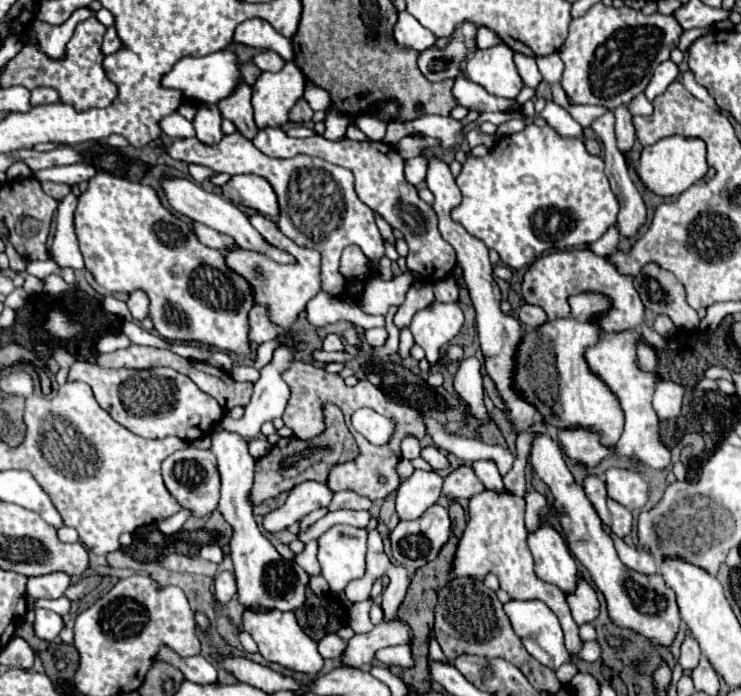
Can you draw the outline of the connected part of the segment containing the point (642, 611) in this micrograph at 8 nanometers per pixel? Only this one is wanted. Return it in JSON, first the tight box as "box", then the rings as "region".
{"box":[531,435,681,645],"region":[[[539,435],[533,441],[531,465],[535,473],[547,483],[555,505],[563,511],[561,529],[569,541],[569,549],[583,563],[583,567],[591,573],[593,585],[603,593],[607,601],[609,617],[613,619],[613,623],[625,629],[633,629],[635,633],[647,637],[655,645],[671,645],[681,625],[681,617],[679,617],[675,595],[665,585],[663,577],[661,575],[641,575],[621,563],[611,537],[601,529],[601,519],[597,511],[585,497],[583,487],[575,483],[571,471],[567,469],[563,461],[563,453],[559,445],[551,437]]]}

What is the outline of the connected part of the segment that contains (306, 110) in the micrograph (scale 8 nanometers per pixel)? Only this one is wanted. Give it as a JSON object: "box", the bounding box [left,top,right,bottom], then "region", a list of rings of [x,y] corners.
{"box":[289,97,313,123],"region":[[[301,97],[289,111],[289,121],[293,123],[309,123],[313,119],[313,109],[309,107],[309,103]]]}

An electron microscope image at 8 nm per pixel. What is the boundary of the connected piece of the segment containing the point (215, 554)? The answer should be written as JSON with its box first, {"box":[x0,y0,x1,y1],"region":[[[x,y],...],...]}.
{"box":[201,545,225,563],"region":[[[205,545],[203,549],[201,549],[201,557],[203,559],[207,559],[207,561],[213,561],[213,563],[223,563],[223,559],[225,559],[225,555],[223,555],[223,551],[221,551],[221,547],[219,545]]]}

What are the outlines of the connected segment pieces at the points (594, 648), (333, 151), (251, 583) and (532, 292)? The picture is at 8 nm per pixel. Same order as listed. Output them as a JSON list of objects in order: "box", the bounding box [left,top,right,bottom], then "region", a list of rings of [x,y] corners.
[{"box":[577,641,601,663],"region":[[[595,641],[583,643],[583,647],[577,651],[577,657],[587,661],[587,663],[593,663],[593,661],[597,661],[601,657],[601,647]]]},{"box":[257,127,455,283],"region":[[[265,127],[259,131],[257,139],[257,149],[263,151],[269,157],[293,157],[293,155],[311,155],[311,157],[321,157],[329,163],[341,165],[345,169],[351,169],[355,175],[355,189],[359,199],[369,205],[377,215],[383,215],[383,219],[397,231],[403,233],[407,245],[409,245],[409,257],[407,257],[407,267],[411,271],[421,273],[425,283],[439,281],[443,277],[449,277],[453,267],[455,267],[455,251],[453,247],[441,237],[437,229],[437,215],[431,205],[427,205],[417,189],[405,179],[403,175],[403,157],[397,153],[395,147],[385,145],[385,143],[357,143],[351,139],[341,139],[341,141],[329,141],[323,135],[313,135],[309,139],[291,139],[287,137],[281,129]]]},{"box":[211,431,309,611],"region":[[[219,431],[211,435],[211,451],[217,457],[221,473],[221,501],[219,511],[225,521],[233,527],[231,535],[231,557],[237,575],[237,599],[243,609],[257,611],[295,611],[305,603],[305,589],[309,585],[309,575],[295,563],[283,559],[277,549],[261,535],[251,505],[251,485],[255,459],[247,451],[247,441],[237,433]]]},{"box":[523,249,645,331],"region":[[[577,249],[577,251],[557,251],[539,257],[525,273],[523,279],[523,299],[527,303],[539,305],[545,309],[549,319],[565,317],[569,315],[569,295],[579,295],[583,291],[599,291],[605,293],[613,299],[613,309],[601,317],[601,325],[605,331],[627,331],[635,329],[637,325],[643,323],[645,319],[645,309],[643,303],[633,287],[633,277],[621,275],[609,261],[607,257],[599,257],[591,253],[589,249]]]}]

